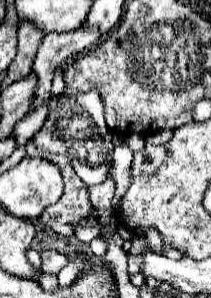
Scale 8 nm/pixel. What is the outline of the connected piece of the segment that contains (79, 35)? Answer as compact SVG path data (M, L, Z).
M76 29L68 33L48 33L44 35L36 59L32 63L32 75L36 75L36 91L32 109L40 107L50 97L50 83L54 77L54 69L62 65L66 59L84 53L94 47L100 33L90 29Z

